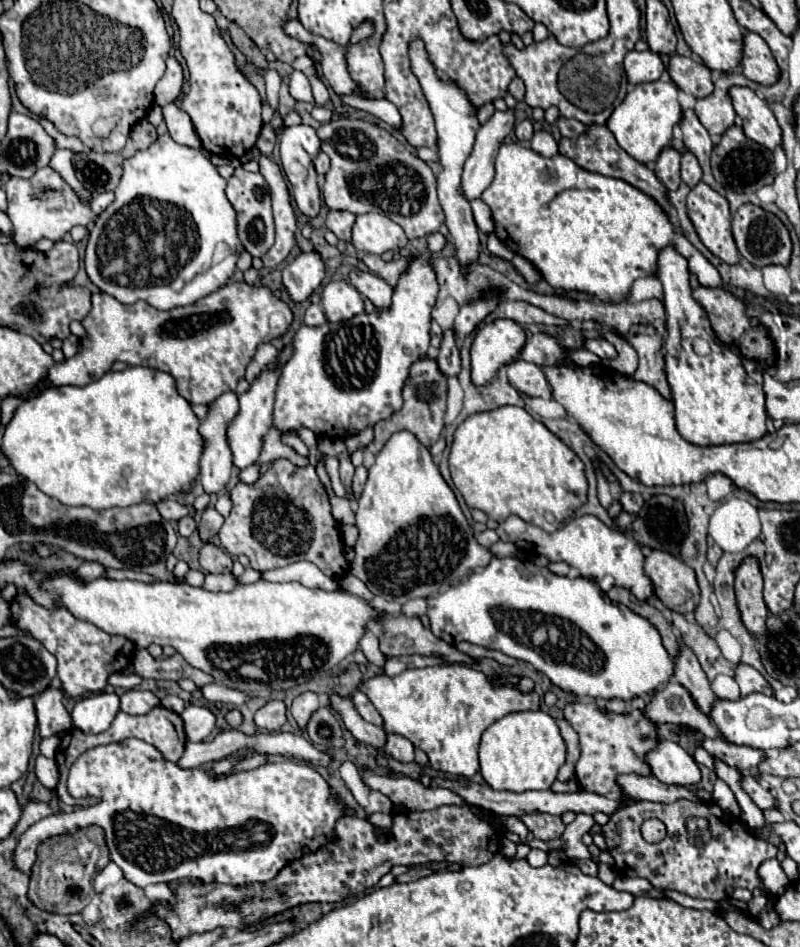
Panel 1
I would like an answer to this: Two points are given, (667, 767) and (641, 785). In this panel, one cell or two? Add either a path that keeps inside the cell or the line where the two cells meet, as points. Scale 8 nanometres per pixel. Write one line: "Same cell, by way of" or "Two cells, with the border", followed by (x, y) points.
Two cells, with the border (652, 775), (655, 778), (657, 778), (657, 780), (660, 780), (665, 784), (686, 786), (693, 789)

